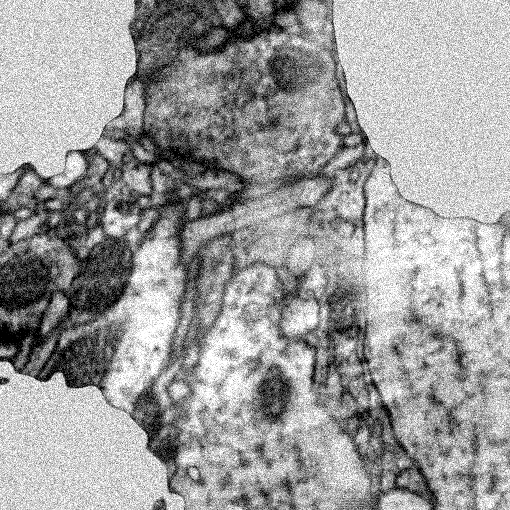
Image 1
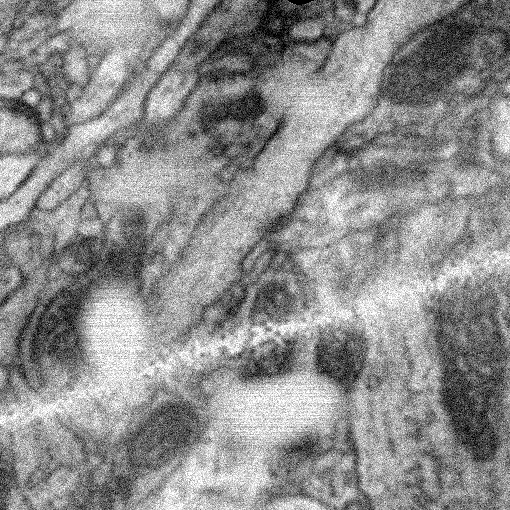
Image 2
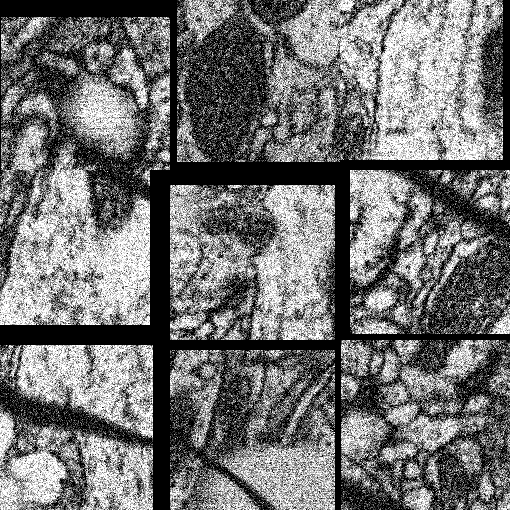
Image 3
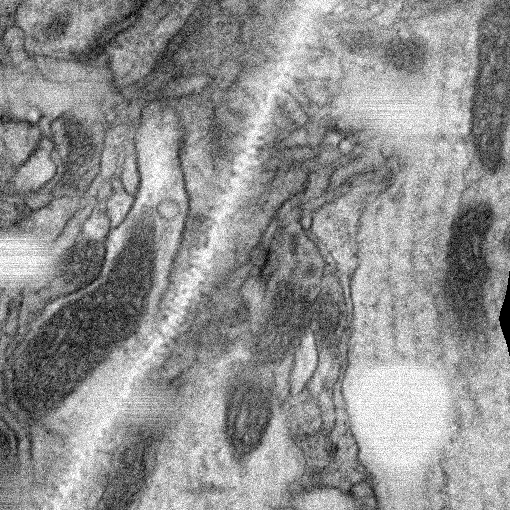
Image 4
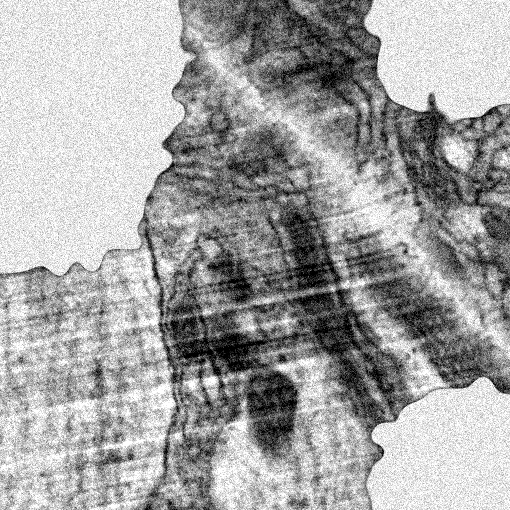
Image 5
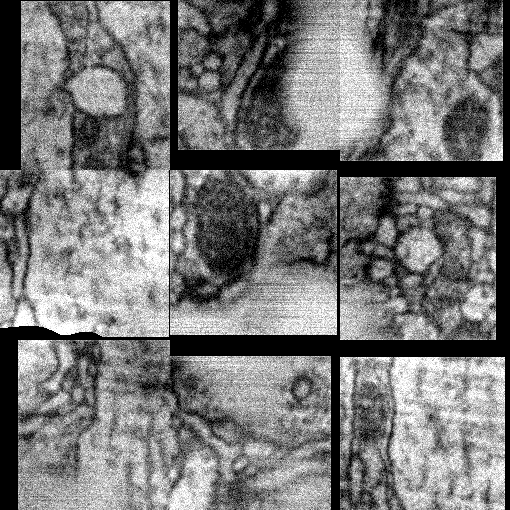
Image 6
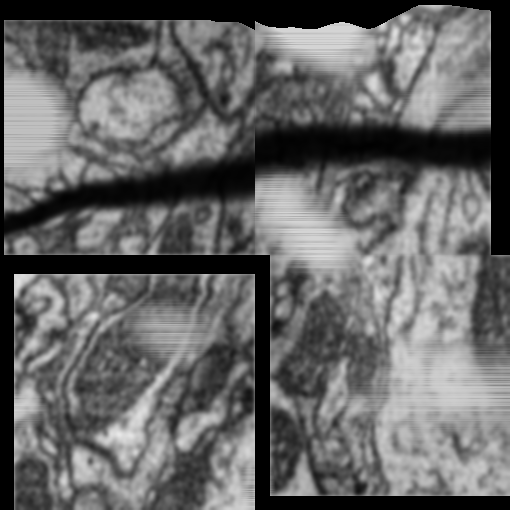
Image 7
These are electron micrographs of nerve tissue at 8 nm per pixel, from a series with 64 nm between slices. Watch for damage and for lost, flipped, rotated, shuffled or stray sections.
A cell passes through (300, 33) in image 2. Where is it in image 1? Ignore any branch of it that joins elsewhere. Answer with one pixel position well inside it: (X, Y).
(312, 13)

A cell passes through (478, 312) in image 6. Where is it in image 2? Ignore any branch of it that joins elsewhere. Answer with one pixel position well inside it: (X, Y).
(88, 230)

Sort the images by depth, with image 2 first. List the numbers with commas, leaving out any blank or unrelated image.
2, 7, 4, 3, 5, 6, 1

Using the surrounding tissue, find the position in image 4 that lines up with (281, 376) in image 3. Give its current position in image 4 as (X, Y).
(251, 190)

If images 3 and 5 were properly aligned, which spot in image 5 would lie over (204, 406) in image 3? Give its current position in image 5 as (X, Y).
(331, 233)

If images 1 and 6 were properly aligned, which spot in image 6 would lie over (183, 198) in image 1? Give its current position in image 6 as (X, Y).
(210, 461)

